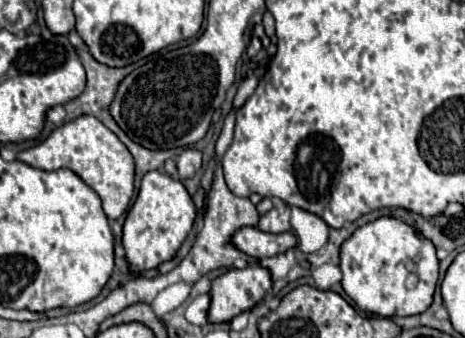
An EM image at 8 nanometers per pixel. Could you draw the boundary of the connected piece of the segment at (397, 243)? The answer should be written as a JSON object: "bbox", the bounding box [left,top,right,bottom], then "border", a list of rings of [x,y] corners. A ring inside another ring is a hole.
{"bbox":[340,217,438,317],"border":[[[380,217],[372,223],[358,227],[340,247],[342,287],[348,297],[366,313],[380,317],[408,317],[424,313],[438,283],[438,259],[432,241],[424,239],[404,221]],[[416,275],[416,287],[408,289],[406,279]]]}

